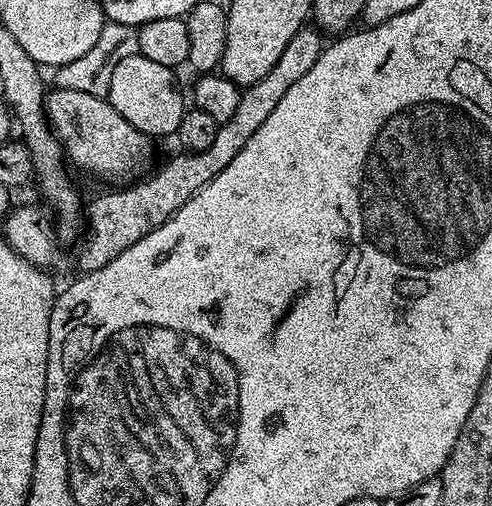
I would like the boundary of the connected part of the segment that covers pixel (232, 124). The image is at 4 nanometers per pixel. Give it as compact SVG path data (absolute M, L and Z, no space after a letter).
M311 24L298 30L293 40L289 40L285 52L281 52L277 64L269 68L269 73L261 76L257 84L243 90L241 104L237 104L237 112L233 112L229 120L219 124L217 137L214 138L213 144L209 144L209 148L205 148L205 152L176 153L176 158L169 159L159 171L156 169L142 180L112 189L115 190L112 194L103 194L89 202L85 210L87 239L79 250L78 269L86 272L105 268L105 264L109 264L109 260L117 260L117 256L121 256L125 248L133 248L137 240L149 236L149 232L161 228L165 220L185 208L185 204L189 204L189 200L193 200L193 196L197 196L197 192L201 192L201 188L205 188L205 184L209 184L213 176L221 176L221 172L225 172L225 168L229 168L229 164L237 157L237 152L241 152L241 148L249 144L253 132L257 132L257 128L265 124L265 119L271 115L273 108L281 104L281 96L285 96L285 92L289 92L289 88L293 88L293 84L297 84L297 80L301 80L301 76L305 76L305 72L309 72L313 64L317 64L325 49L322 37L324 38L324 35Z

